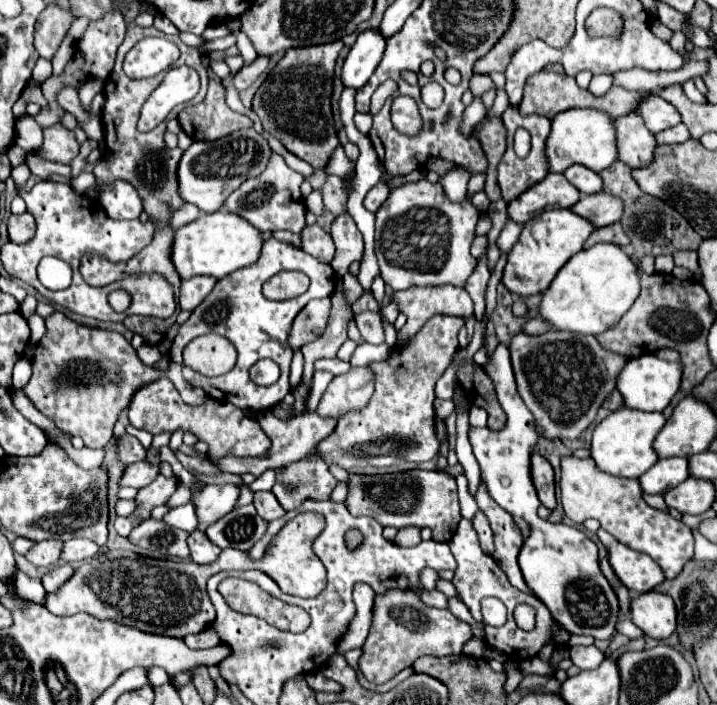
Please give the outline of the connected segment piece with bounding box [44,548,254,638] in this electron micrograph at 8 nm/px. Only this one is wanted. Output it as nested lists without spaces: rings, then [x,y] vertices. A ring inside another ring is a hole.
[[[234,548],[222,550],[222,554],[212,564],[194,564],[194,562],[184,564],[184,562],[148,558],[128,550],[110,550],[110,552],[102,552],[90,562],[84,562],[68,582],[64,582],[54,594],[46,596],[44,606],[56,616],[74,616],[78,612],[86,612],[98,620],[112,620],[144,632],[184,638],[188,634],[202,632],[214,622],[214,608],[212,602],[208,602],[206,580],[222,570],[252,570],[252,564],[254,560],[248,558],[248,552],[240,552]]]

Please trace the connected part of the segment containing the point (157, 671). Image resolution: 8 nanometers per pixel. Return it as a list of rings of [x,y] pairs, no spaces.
[[[150,668],[148,676],[152,678],[152,686],[162,686],[162,684],[168,684],[172,680],[172,676],[162,668]]]

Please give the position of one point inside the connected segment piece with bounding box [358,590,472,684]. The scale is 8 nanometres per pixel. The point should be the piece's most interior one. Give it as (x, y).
(403, 628)

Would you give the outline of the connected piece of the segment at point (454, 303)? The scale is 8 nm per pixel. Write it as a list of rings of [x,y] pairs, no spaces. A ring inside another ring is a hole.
[[[414,286],[402,292],[394,292],[400,312],[407,316],[404,327],[398,331],[395,346],[404,346],[434,314],[448,314],[470,318],[474,314],[474,304],[464,288],[458,286]]]

